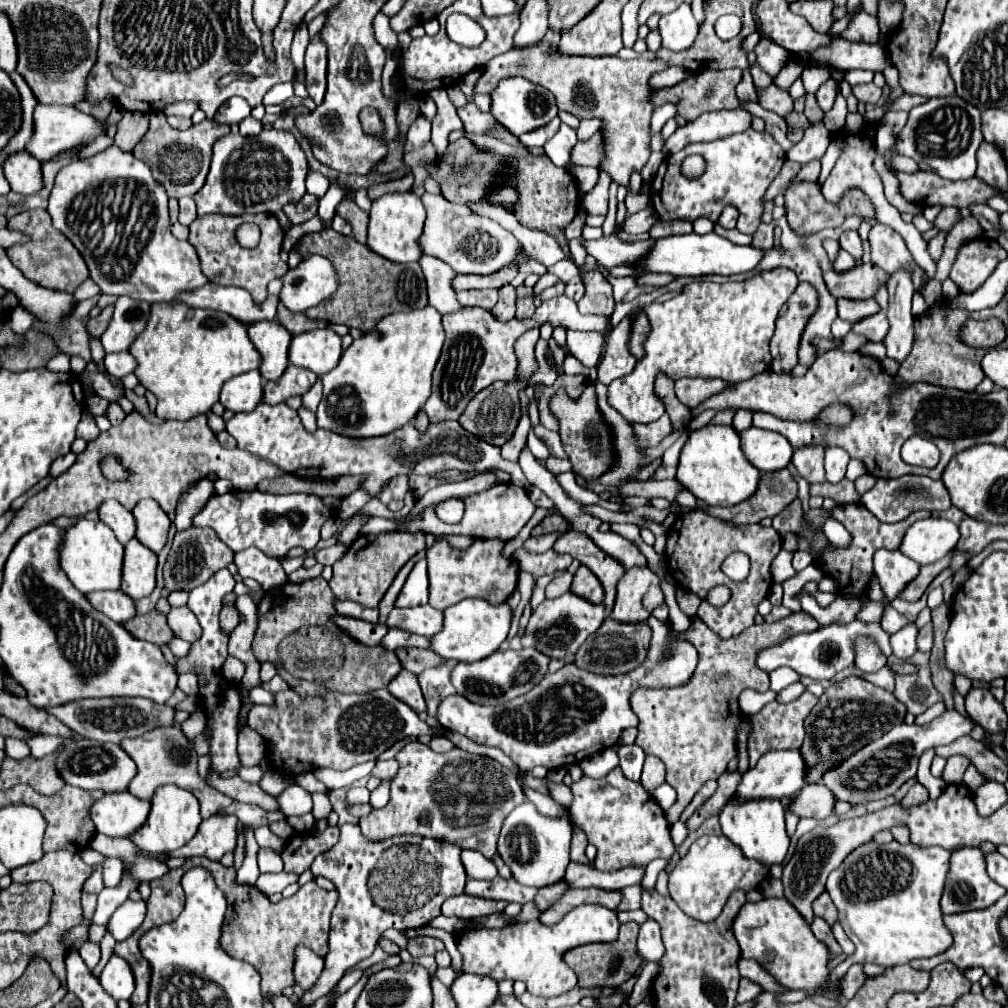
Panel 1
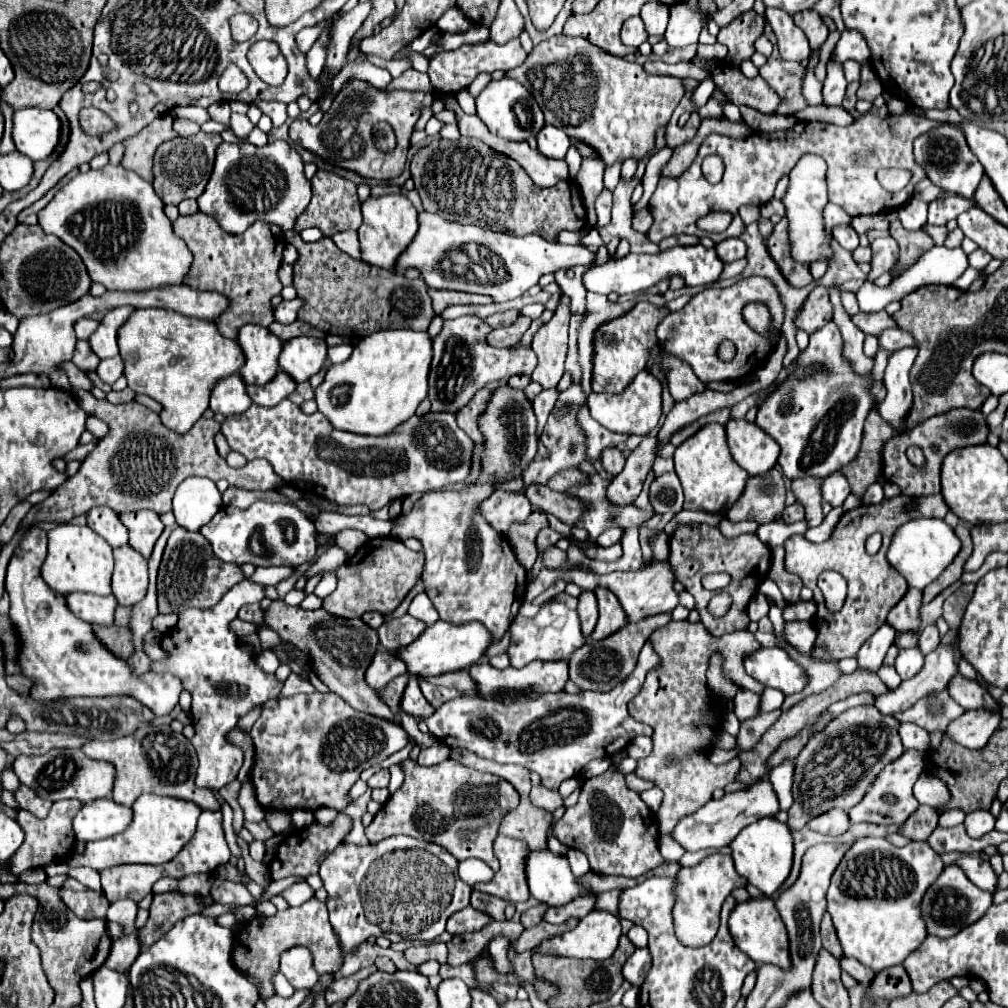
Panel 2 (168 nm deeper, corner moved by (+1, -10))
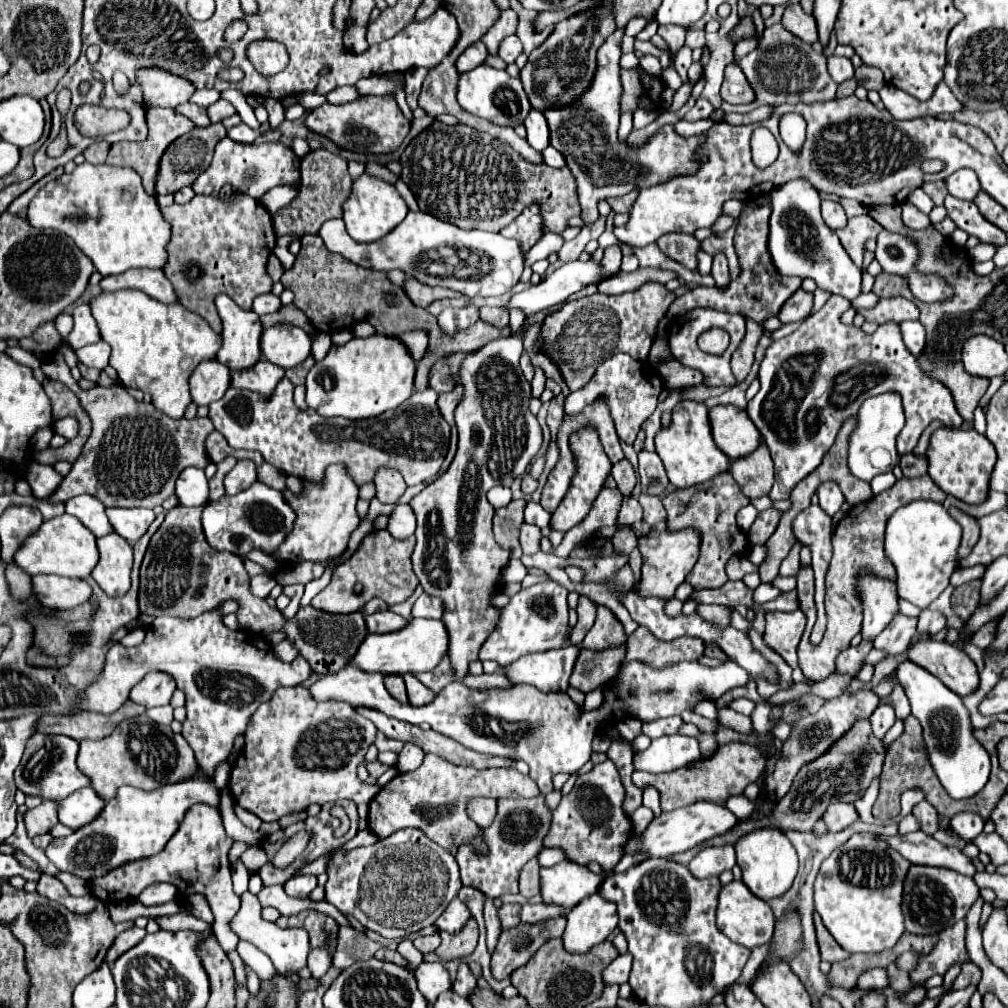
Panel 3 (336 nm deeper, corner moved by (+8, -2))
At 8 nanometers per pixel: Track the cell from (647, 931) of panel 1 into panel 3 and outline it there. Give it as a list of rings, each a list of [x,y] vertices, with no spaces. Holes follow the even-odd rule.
[[[630,953],[618,955],[618,957],[604,969],[604,983],[606,983],[606,985],[610,985],[610,983],[618,983],[618,985],[628,983],[630,967],[632,967]]]

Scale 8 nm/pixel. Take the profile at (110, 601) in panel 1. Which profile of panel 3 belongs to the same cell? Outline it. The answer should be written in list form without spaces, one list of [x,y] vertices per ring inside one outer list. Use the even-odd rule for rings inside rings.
[[[36,575],[32,577],[32,591],[38,595],[38,601],[52,609],[74,609],[92,597],[92,587],[84,579],[70,579],[58,575]]]

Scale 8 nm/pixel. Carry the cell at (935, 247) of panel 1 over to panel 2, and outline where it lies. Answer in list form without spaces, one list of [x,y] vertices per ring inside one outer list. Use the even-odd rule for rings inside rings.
[[[923,225],[923,229],[931,235],[931,239],[935,241],[935,245],[943,245],[943,241],[945,241],[945,237],[947,237],[947,229],[945,227],[933,227],[933,225]]]

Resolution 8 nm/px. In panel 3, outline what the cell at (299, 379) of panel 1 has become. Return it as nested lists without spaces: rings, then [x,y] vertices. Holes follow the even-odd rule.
[[[260,359],[254,367],[246,371],[232,371],[232,385],[238,389],[258,391],[258,395],[268,399],[282,377],[284,377],[282,367],[276,367],[274,363]]]

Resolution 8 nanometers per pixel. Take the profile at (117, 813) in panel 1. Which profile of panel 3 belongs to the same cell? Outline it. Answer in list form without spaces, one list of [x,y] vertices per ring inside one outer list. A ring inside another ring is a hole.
[[[84,787],[58,801],[58,819],[62,825],[78,829],[92,823],[102,813],[102,805],[106,805],[104,799],[100,799],[92,787]]]

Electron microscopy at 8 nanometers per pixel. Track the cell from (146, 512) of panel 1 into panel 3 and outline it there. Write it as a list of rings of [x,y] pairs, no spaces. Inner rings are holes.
[[[106,509],[106,515],[118,535],[134,545],[156,519],[152,509]]]

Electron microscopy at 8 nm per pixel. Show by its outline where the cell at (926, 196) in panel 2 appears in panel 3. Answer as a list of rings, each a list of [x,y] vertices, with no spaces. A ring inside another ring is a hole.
[[[934,181],[934,183],[924,183],[922,185],[922,191],[930,195],[930,199],[936,203],[936,205],[942,205],[944,203],[944,197],[948,195],[948,189],[944,185],[944,181]]]

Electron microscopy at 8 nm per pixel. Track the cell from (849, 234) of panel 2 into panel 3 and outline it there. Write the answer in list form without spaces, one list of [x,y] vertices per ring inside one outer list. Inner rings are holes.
[[[822,201],[822,217],[828,227],[834,227],[834,231],[844,229],[848,223],[844,209],[836,201]]]

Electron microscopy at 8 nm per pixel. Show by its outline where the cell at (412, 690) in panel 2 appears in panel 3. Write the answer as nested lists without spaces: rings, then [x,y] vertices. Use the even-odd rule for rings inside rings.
[[[404,675],[404,681],[408,689],[408,699],[412,705],[426,705],[434,699],[434,693],[428,687],[424,687],[414,675]]]

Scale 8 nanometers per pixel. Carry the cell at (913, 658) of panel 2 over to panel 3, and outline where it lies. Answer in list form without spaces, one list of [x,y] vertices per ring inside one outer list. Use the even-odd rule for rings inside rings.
[[[902,661],[896,669],[896,675],[910,699],[912,715],[920,721],[924,729],[928,759],[940,783],[952,799],[968,799],[976,795],[988,781],[990,757],[986,749],[972,737],[968,711],[964,709],[962,699],[956,693],[952,693],[946,685],[942,685],[938,677],[930,675],[930,671],[918,667],[916,663]]]

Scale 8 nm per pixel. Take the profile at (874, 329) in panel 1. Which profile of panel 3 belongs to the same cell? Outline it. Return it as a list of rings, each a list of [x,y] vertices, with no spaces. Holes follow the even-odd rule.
[[[904,321],[900,325],[900,331],[902,331],[902,339],[904,339],[906,347],[912,351],[912,355],[920,355],[920,351],[924,349],[924,339],[926,339],[922,323],[920,321]]]

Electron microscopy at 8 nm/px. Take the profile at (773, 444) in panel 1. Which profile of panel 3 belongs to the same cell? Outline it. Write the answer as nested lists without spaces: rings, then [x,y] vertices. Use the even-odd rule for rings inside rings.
[[[718,405],[710,409],[710,425],[714,443],[732,461],[750,455],[760,445],[760,431],[744,409],[734,405]]]

